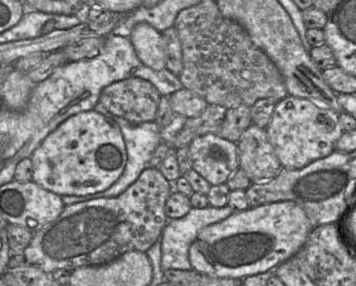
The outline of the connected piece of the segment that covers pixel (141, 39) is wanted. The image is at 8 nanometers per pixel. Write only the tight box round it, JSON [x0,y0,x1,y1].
[129,22,166,71]

